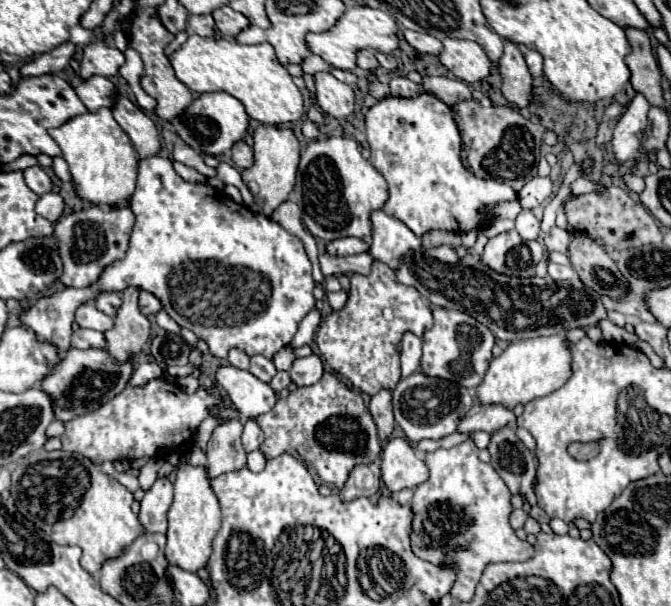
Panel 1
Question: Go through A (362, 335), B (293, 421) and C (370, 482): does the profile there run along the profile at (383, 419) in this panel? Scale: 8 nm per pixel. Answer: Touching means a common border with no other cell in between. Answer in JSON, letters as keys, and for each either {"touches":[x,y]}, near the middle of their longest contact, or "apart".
{"A":{"touches":[378,391]},"B":{"touches":[374,422]},"C":"apart"}

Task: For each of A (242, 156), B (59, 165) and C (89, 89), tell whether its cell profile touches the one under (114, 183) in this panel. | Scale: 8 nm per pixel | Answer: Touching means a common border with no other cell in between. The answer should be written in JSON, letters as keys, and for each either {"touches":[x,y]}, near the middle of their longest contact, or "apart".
{"A":"apart","B":{"touches":[67,168]},"C":{"touches":[99,109]}}

